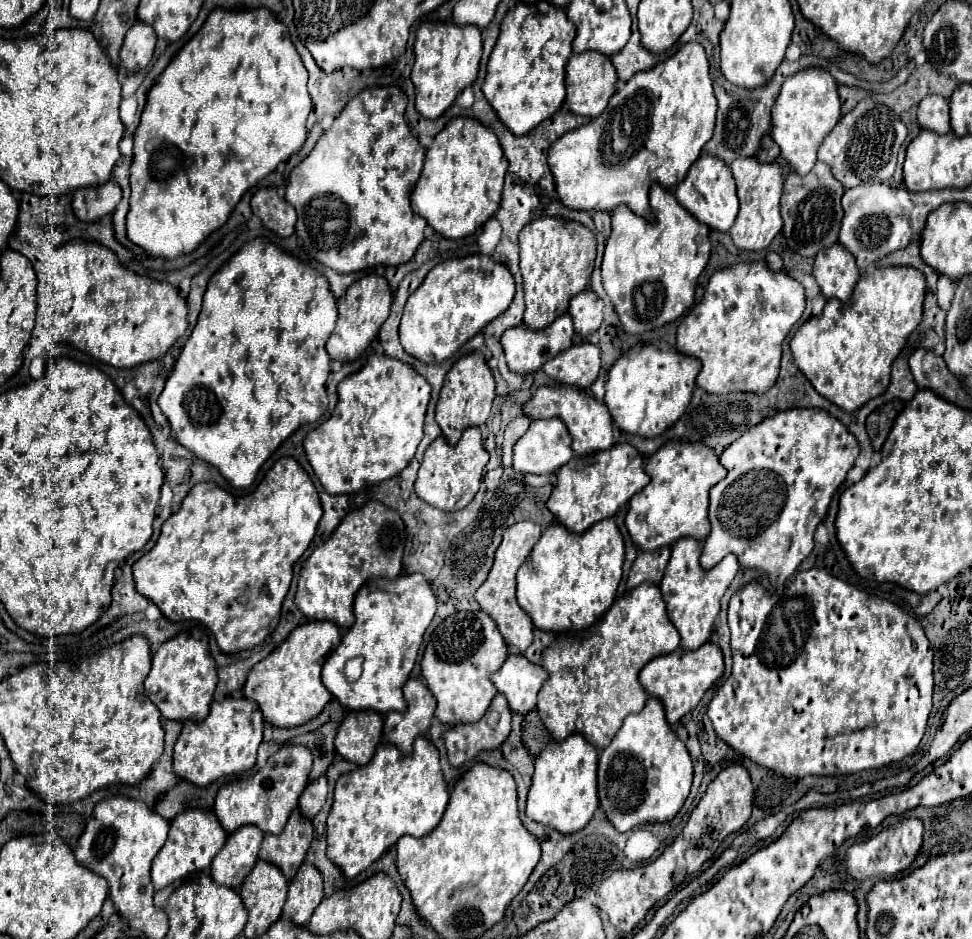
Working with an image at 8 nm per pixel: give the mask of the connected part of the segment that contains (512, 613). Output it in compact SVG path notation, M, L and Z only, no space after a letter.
M518 522L514 526L510 526L504 532L504 540L496 550L496 558L494 558L494 566L488 574L488 580L476 590L476 602L480 604L482 612L486 612L488 616L494 618L496 628L500 630L504 642L508 646L514 646L518 652L524 652L532 640L534 640L534 624L528 618L528 614L518 606L516 602L516 572L522 566L522 562L528 558L528 554L532 552L534 544L540 538L540 526L534 522Z

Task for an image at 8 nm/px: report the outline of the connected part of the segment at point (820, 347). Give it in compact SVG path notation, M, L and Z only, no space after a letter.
M888 266L888 268L876 268L872 274L860 278L860 282L856 284L856 290L854 290L852 298L848 300L848 304L846 304L846 302L840 302L840 300L828 300L826 306L824 306L824 310L822 310L822 314L812 316L810 320L806 320L806 322L800 326L800 330L798 330L798 332L794 334L794 338L790 340L790 348L792 348L794 362L798 364L798 368L802 370L802 374L810 380L810 384L816 388L816 392L818 392L820 396L828 398L830 402L834 402L836 406L840 406L840 408L846 410L846 412L854 412L854 410L858 410L858 408L864 406L868 400L880 396L880 394L888 388L888 384L890 384L890 366L892 366L894 358L900 354L900 350L904 348L908 336L916 330L916 326L918 326L920 320L922 320L922 304L924 304L924 296L926 296L926 282L924 282L924 274L920 274L920 270L912 270L910 266Z

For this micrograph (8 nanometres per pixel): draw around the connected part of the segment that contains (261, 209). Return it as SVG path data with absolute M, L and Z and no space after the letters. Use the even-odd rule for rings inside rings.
M276 186L258 188L252 196L252 212L262 220L262 224L276 232L278 236L292 236L296 210L278 194Z

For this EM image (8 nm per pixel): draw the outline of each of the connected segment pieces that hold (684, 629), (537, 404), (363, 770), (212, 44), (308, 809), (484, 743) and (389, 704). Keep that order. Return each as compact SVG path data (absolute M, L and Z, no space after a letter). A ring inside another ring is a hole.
M680 538L678 542L672 544L672 556L660 582L660 590L668 606L668 616L676 626L676 630L680 632L682 638L680 646L684 650L696 650L710 640L714 620L720 612L720 600L740 568L738 558L732 554L728 554L712 570L704 570L698 558L700 558L700 544L694 538Z
M540 386L536 388L534 396L522 406L524 416L530 420L540 420L540 418L560 418L564 420L570 436L572 436L572 450L578 456L594 454L600 450L610 450L614 446L614 434L612 434L612 416L608 414L608 408L592 398L588 390L580 390L576 386Z
M424 736L416 738L412 754L400 754L396 746L380 744L376 748L376 754L366 766L360 766L350 774L340 776L336 782L334 804L326 822L328 858L338 868L342 868L346 878L354 878L362 870L366 870L374 860L378 860L392 844L396 844L400 836L404 834L426 836L430 830L434 830L446 810L446 804L448 804L448 786L442 776L438 750L428 738Z
M216 8L210 12L204 30L200 30L166 66L166 70L160 74L158 82L150 88L146 106L140 116L140 124L134 132L134 160L130 168L130 186L132 186L132 196L130 196L130 212L128 212L128 238L144 248L150 256L160 256L160 258L176 258L182 254L188 254L198 248L198 244L216 228L220 228L234 206L240 202L242 194L254 186L260 178L268 176L270 172L276 170L276 166L284 160L288 160L294 152L302 148L306 142L306 120L308 114L312 112L312 98L306 90L308 82L308 72L294 48L294 44L288 38L286 26L270 12L267 8L256 8L248 12L234 12L234 10L224 10Z
M320 776L318 780L310 782L306 786L306 790L302 792L298 808L306 818L314 818L322 810L324 802L326 802L326 786L328 786L326 776Z
M496 694L488 712L476 724L460 724L448 728L444 734L448 760L452 766L460 766L466 760L472 760L482 750L500 748L510 734L510 716L512 710L502 694Z
M402 574L396 580L378 578L374 590L376 592L370 590L370 580L358 590L354 600L356 622L346 632L340 646L328 656L322 668L322 682L332 696L350 710L376 710L380 714L390 710L404 712L406 702L402 686L414 668L422 636L436 614L436 596L422 574ZM356 656L364 658L364 672L356 682L348 682L344 664Z

